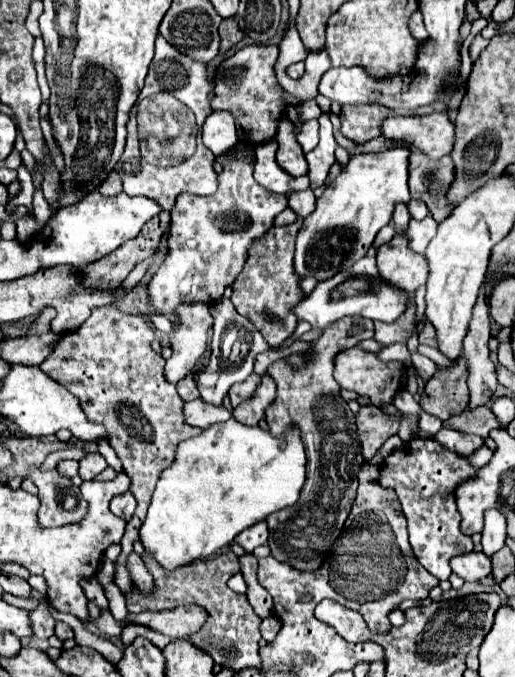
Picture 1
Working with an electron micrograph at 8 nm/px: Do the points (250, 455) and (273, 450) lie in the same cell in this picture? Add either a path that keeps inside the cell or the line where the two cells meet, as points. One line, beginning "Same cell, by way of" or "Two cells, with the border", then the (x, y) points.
Same cell, by way of (261, 449)

